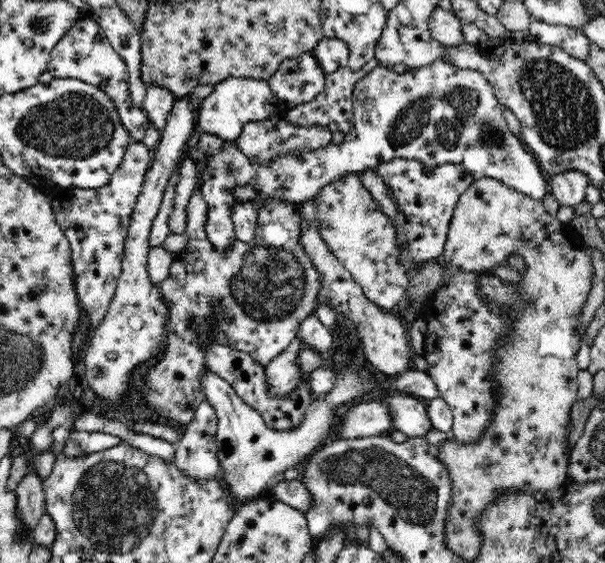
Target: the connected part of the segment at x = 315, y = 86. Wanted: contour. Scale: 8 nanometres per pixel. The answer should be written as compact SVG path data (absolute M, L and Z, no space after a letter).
M303 53L297 59L283 61L277 73L269 79L269 85L279 101L289 103L291 107L313 101L325 91L325 83L327 73L319 67L313 53Z

